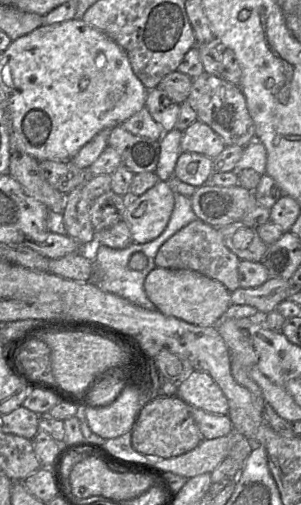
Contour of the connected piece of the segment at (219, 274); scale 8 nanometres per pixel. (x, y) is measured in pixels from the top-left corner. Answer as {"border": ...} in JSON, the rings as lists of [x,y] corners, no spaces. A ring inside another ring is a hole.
{"border":[[[197,218],[164,242],[155,257],[157,267],[199,272],[221,282],[230,293],[240,288],[238,278],[240,261],[238,256],[226,247],[218,229]]]}

